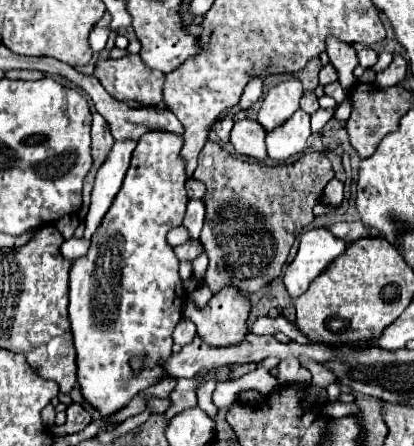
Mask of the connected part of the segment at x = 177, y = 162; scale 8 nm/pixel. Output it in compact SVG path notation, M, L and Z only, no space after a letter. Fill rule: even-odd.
M170 131L144 133L132 153L130 169L124 177L122 189L106 213L106 221L92 237L92 245L84 257L78 257L70 269L70 323L76 347L78 383L84 401L94 407L102 417L110 417L124 409L130 399L166 377L162 361L172 355L172 331L182 319L184 311L184 285L178 275L178 257L166 241L166 233L178 227L186 213L186 161L180 155L184 137ZM132 359L142 359L142 369L134 371Z

